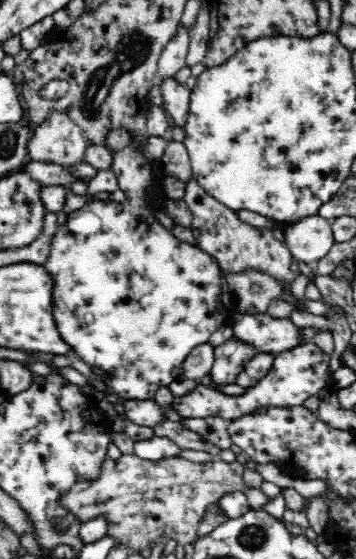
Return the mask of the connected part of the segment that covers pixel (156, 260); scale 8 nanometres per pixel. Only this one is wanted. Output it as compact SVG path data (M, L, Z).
M116 128L111 130L109 138L105 141L104 146L113 155L114 162L110 169L115 173L118 180L119 188L126 193L126 202L117 203L110 200L94 200L90 199L82 206L80 210L76 210L71 214L67 214L68 220L63 225L57 228L52 242L50 254L47 261L42 264L46 267L46 271L52 275L54 279L54 319L60 337L73 348L73 351L78 355L77 362L84 361L93 369L95 377L100 378L111 392L115 392L119 397L127 400L148 400L154 397L156 390L167 386L174 380L182 377L182 365L186 360L186 356L202 343L209 342L209 338L220 328L227 323L230 318L235 316L235 307L233 299L227 286L226 272L216 261L216 258L204 252L198 245L190 245L186 242L179 241L171 233L170 229L162 227L156 219L156 212L163 209L165 200L165 192L163 189L163 181L158 181L152 178L152 168L150 164L146 164L144 157L144 147L146 144L136 143L134 137L128 133L128 130Z

